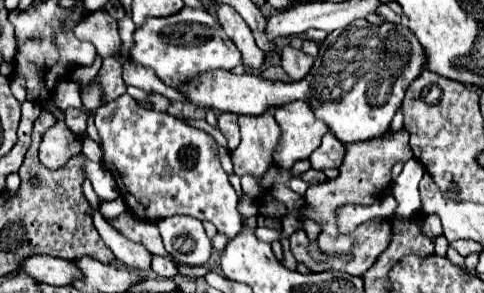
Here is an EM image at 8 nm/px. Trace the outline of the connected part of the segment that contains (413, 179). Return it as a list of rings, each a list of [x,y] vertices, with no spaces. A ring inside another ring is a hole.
[[[414,158],[404,164],[404,170],[392,184],[392,196],[398,200],[396,216],[408,218],[408,214],[416,214],[420,210],[420,190],[418,184],[424,176],[424,166]]]

